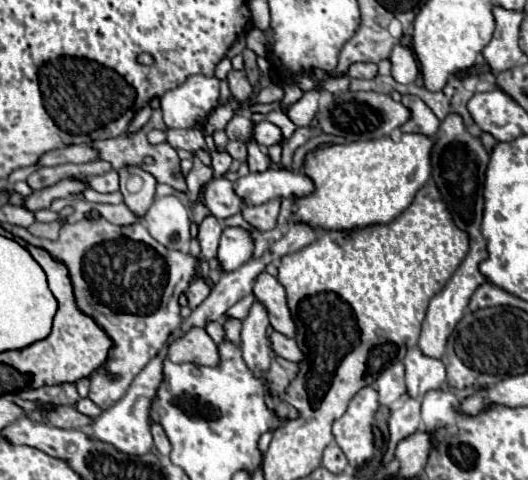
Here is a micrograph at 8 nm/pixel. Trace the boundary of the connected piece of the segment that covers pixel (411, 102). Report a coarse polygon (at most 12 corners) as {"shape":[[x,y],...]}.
{"shape":[[403,95],[411,111],[403,133],[433,137],[441,123],[419,97]]}

